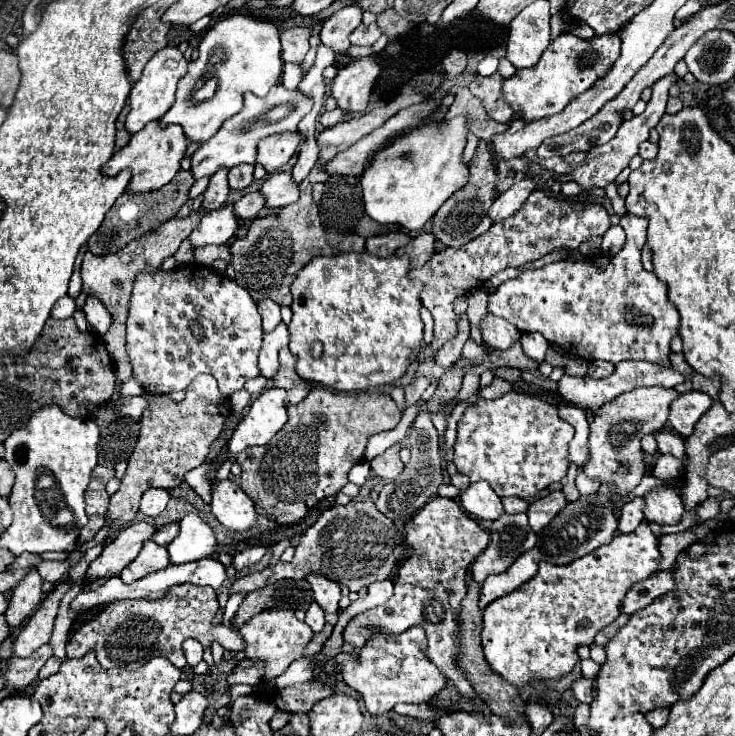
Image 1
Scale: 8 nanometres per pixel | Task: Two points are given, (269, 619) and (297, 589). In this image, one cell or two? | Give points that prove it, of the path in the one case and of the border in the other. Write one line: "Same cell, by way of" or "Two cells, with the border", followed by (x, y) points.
Two cells, with the border (237, 631), (244, 622), (250, 621), (250, 618), (262, 613), (264, 610), (279, 608), (294, 611)

